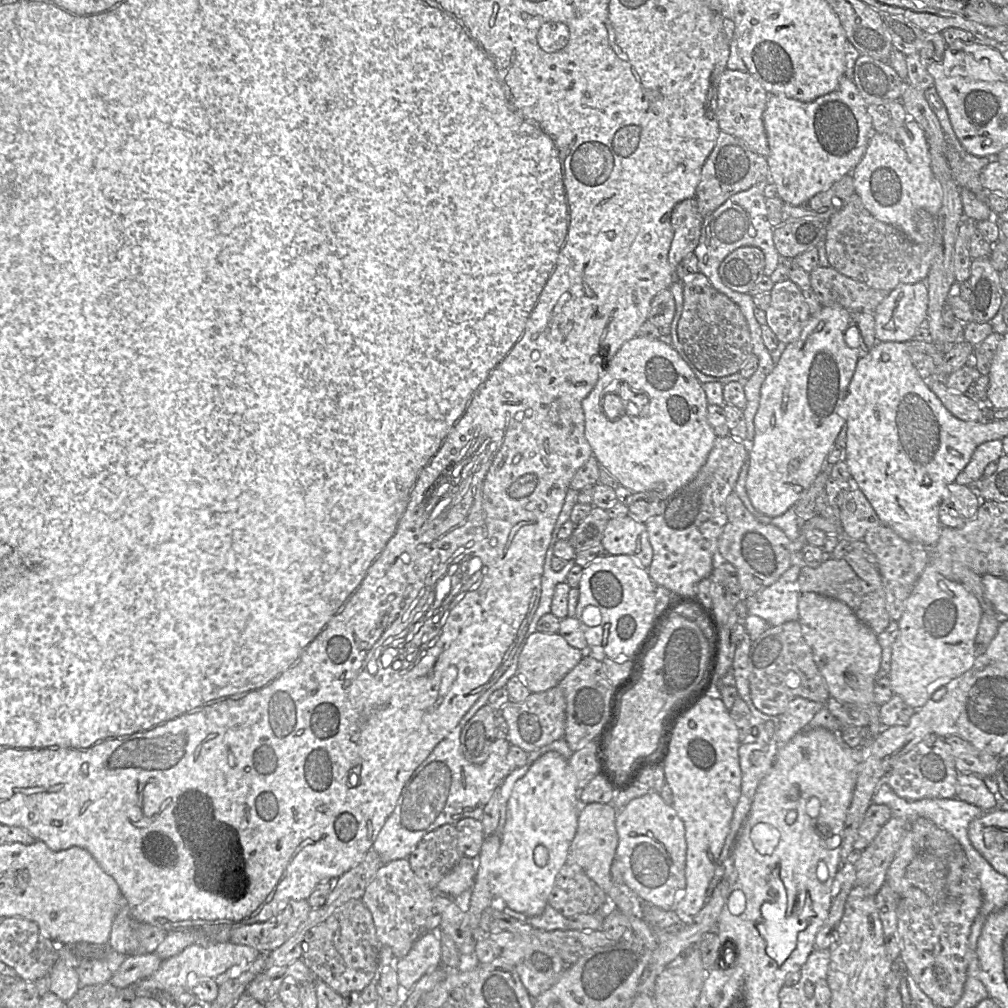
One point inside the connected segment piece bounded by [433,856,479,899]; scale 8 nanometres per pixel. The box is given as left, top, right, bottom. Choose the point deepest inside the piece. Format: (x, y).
(462, 877)

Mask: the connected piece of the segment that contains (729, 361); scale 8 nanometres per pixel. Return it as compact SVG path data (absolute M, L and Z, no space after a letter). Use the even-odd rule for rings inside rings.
M702 272L682 283L683 311L678 338L686 355L703 374L722 377L738 373L752 354L749 326L739 306L716 290Z

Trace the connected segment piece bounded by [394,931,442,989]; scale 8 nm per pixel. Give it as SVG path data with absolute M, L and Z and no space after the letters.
M437 931L422 935L409 953L394 963L398 981L407 989L413 989L422 976L441 965L441 941Z

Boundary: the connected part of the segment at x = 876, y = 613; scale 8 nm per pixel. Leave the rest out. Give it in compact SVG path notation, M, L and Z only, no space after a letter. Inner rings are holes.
M851 550L841 559L824 561L816 568L802 566L798 584L801 593L815 592L844 602L876 635L882 633L891 622L881 575L877 567L869 564L856 551Z

